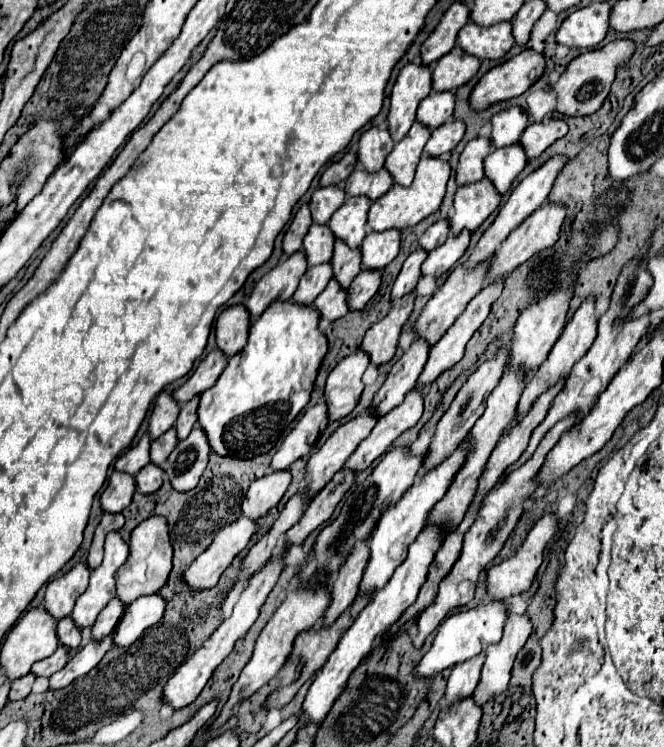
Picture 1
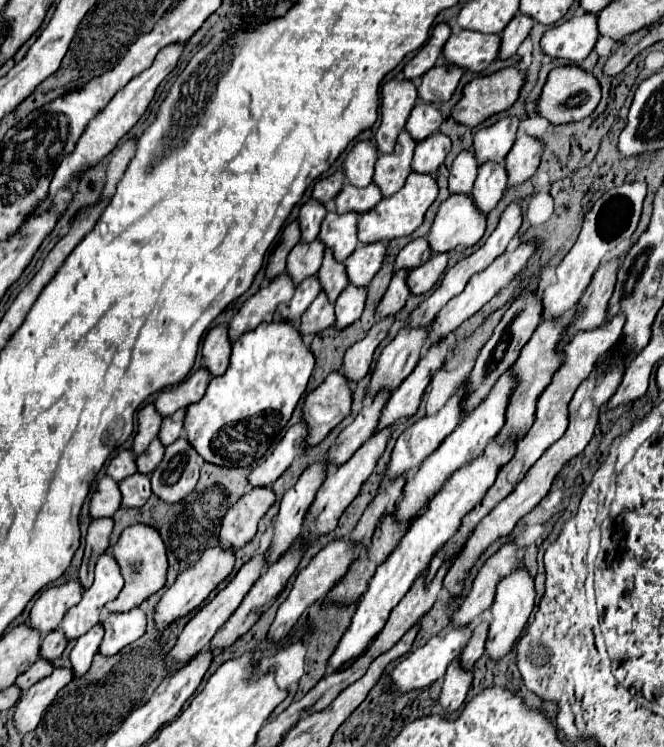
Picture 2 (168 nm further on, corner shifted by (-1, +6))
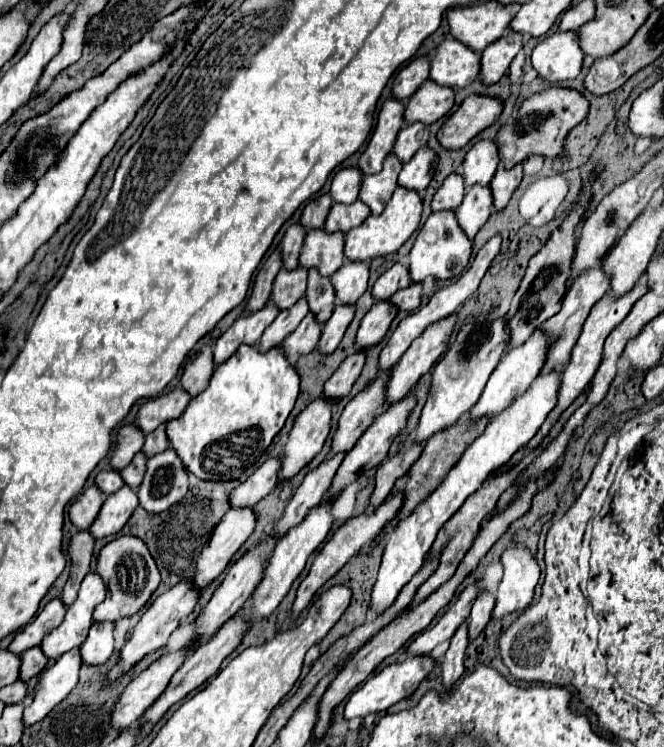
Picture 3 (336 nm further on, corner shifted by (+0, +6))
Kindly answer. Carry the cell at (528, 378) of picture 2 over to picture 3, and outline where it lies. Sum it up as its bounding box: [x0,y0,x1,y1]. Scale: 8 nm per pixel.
[542,264,610,372]

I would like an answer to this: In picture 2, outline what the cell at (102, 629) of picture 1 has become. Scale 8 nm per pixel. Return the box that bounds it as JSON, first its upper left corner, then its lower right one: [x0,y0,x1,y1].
[69,622,105,678]

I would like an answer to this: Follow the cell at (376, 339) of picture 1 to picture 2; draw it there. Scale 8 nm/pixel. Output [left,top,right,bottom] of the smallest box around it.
[343,316,395,382]

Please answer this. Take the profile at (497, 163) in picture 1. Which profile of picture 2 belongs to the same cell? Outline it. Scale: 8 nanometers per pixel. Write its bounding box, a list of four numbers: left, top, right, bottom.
[473,162,507,212]

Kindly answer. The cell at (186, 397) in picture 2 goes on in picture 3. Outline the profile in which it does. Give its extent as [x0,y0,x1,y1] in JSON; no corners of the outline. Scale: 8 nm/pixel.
[134,388,190,434]

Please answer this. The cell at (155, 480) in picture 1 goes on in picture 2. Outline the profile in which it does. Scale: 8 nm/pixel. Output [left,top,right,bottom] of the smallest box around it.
[119,472,151,508]

